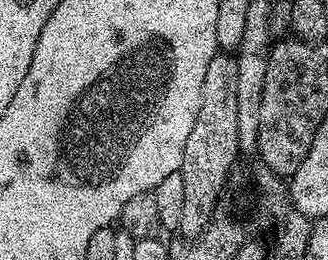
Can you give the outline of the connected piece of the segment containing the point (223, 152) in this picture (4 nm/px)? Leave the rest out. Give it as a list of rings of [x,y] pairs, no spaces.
[[[217,54],[205,70],[205,86],[201,86],[201,110],[197,110],[197,122],[193,122],[193,130],[185,141],[183,164],[179,168],[179,173],[185,178],[185,206],[181,210],[180,233],[198,234],[205,230],[219,195],[227,186],[227,175],[236,167],[240,156],[237,138],[237,62],[234,55]]]

